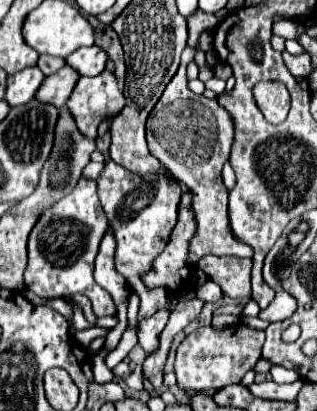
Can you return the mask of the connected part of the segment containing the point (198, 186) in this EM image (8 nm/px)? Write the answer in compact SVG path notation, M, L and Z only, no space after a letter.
M186 47L182 53L182 65L174 79L164 89L160 101L146 121L146 139L150 153L178 179L192 195L192 213L196 219L196 233L188 245L188 263L196 263L204 255L236 255L250 257L250 247L234 243L230 239L230 227L226 223L228 193L222 183L222 165L228 161L234 127L226 109L216 99L196 95L186 87L186 65L194 59L194 49Z

